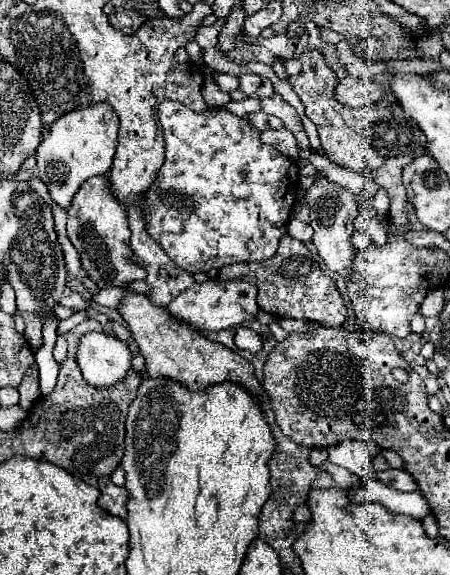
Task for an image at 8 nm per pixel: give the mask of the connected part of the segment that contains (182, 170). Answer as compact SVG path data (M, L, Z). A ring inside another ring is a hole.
M165 100L159 106L159 122L163 126L163 136L165 136L165 162L161 170L157 172L151 188L147 190L147 206L145 206L145 220L147 220L147 232L153 236L153 240L167 252L167 256L183 270L197 274L197 272L209 272L211 268L219 270L227 264L237 264L237 262L263 262L277 252L277 242L287 234L287 222L291 216L291 208L295 204L295 196L299 190L299 168L293 160L285 158L281 152L277 152L273 146L267 146L261 142L259 132L249 128L247 122L225 108L207 108L205 112L197 114L191 108L183 106L181 102L175 100Z

